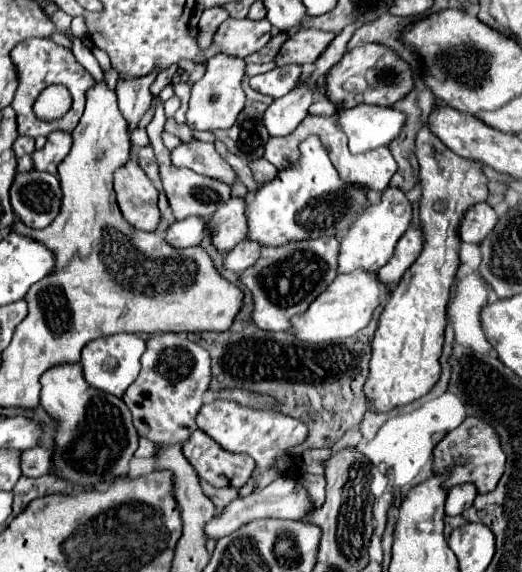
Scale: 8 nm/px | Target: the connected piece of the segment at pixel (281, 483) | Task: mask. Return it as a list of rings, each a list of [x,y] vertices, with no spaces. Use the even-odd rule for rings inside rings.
[[[277,478],[273,480],[269,486],[265,486],[261,492],[253,492],[249,496],[243,498],[235,498],[231,500],[219,514],[215,514],[211,518],[211,522],[205,524],[205,536],[211,540],[219,540],[231,532],[235,532],[239,526],[257,520],[257,518],[291,518],[291,520],[301,520],[307,514],[311,514],[315,508],[315,504],[311,502],[307,490],[299,484],[299,480],[293,478]]]

